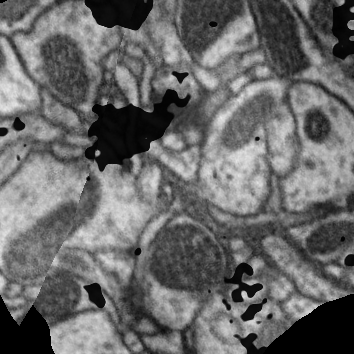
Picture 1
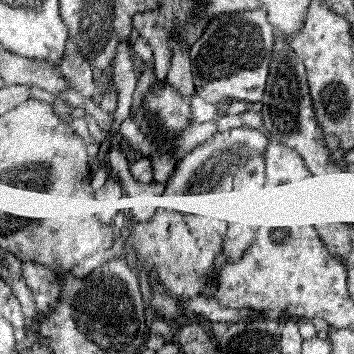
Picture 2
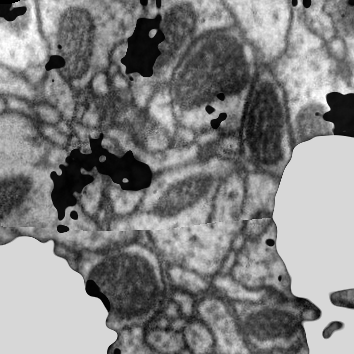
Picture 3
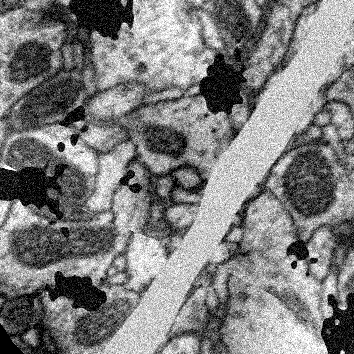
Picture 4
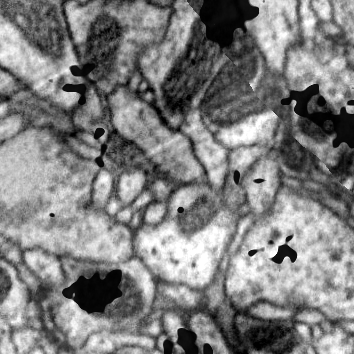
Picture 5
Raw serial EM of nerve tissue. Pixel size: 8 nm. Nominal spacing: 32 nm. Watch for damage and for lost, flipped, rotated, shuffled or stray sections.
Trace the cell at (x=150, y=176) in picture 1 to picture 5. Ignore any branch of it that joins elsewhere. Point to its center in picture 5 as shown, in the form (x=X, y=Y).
(x=131, y=184)

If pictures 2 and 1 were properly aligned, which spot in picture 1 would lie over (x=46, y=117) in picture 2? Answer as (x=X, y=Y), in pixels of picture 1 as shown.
(x=50, y=165)

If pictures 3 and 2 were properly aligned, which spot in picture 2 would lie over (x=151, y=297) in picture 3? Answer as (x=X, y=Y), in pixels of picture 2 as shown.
(x=130, y=331)

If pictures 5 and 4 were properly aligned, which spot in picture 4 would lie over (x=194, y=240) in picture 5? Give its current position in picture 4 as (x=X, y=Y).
(x=187, y=129)

